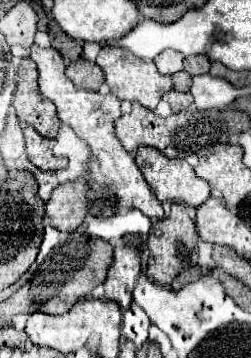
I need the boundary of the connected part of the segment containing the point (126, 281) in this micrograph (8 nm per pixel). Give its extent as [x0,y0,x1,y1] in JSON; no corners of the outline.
[105,247,141,309]

